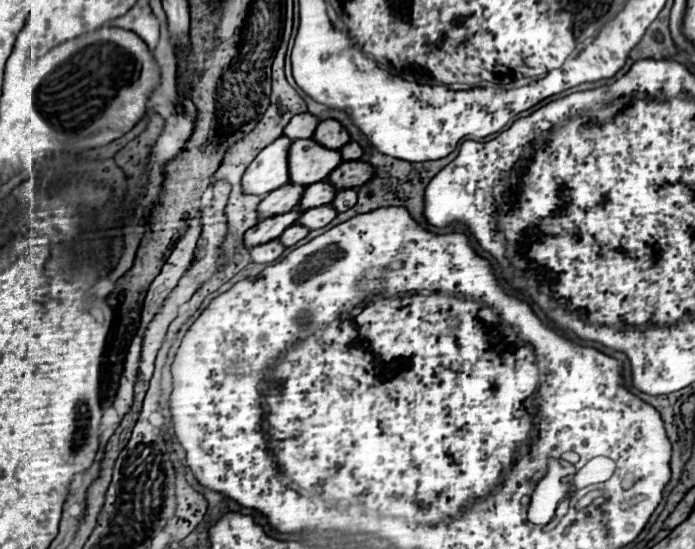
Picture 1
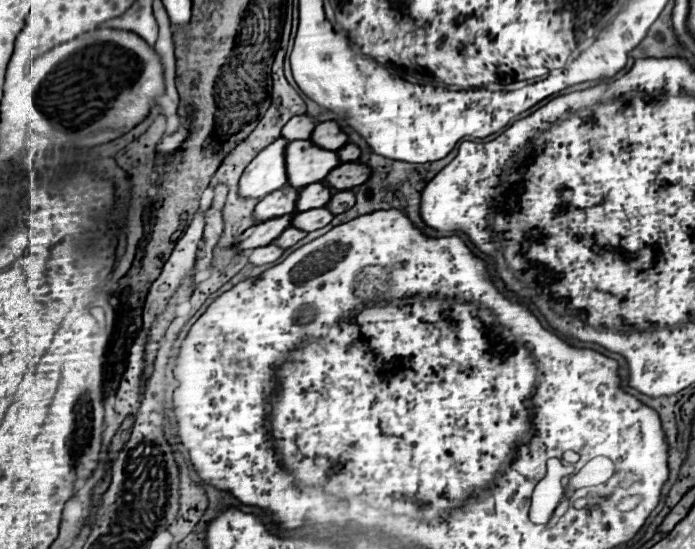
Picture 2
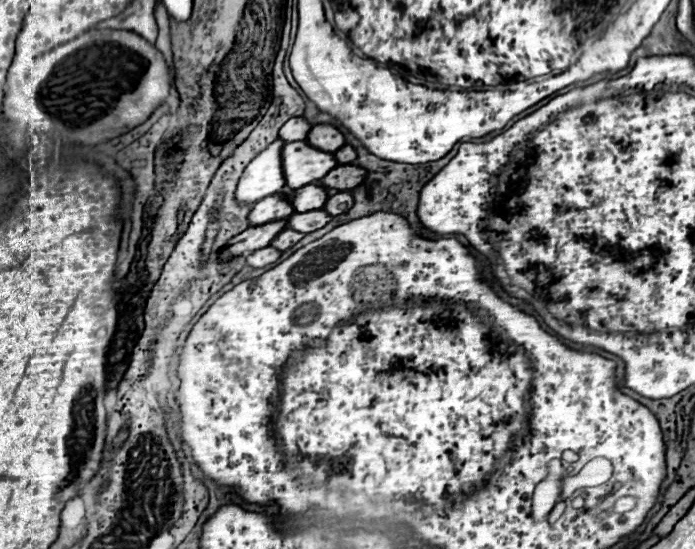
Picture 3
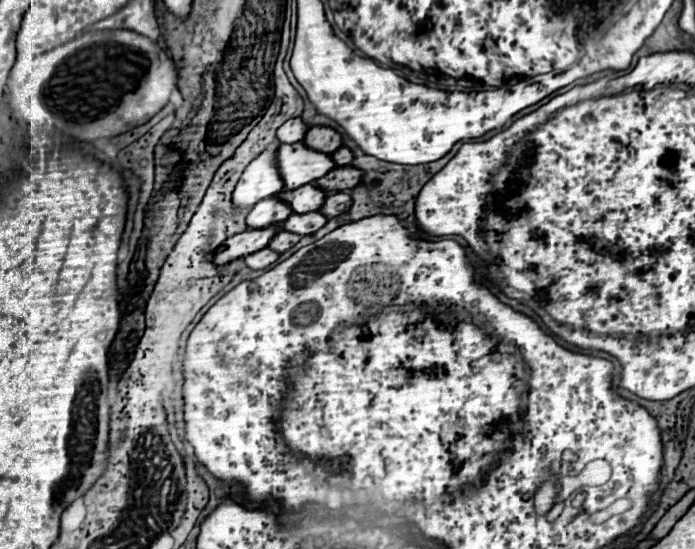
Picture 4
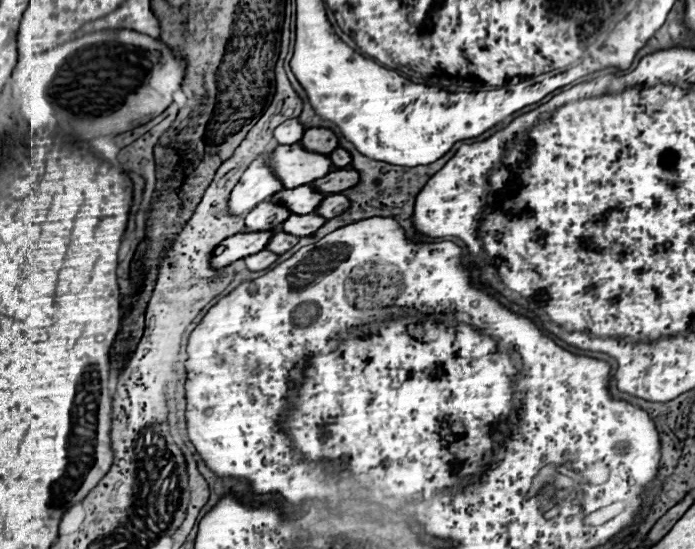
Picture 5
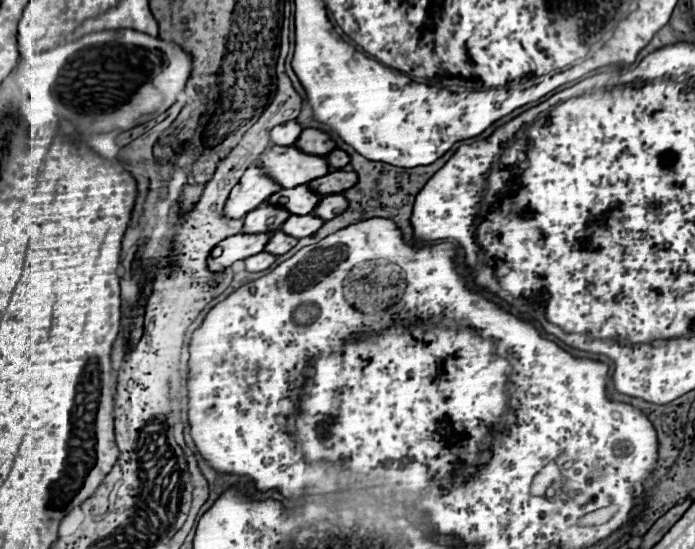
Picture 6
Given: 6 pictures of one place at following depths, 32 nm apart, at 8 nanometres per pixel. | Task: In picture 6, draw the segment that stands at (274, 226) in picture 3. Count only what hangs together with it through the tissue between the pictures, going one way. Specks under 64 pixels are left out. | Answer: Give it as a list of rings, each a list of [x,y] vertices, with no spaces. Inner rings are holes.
[[[236,234],[226,240],[222,240],[218,246],[222,248],[222,256],[216,260],[208,260],[206,266],[210,272],[224,272],[238,260],[246,260],[248,256],[254,256],[264,250],[264,244],[268,242],[270,234],[256,234],[256,236],[244,236]]]

